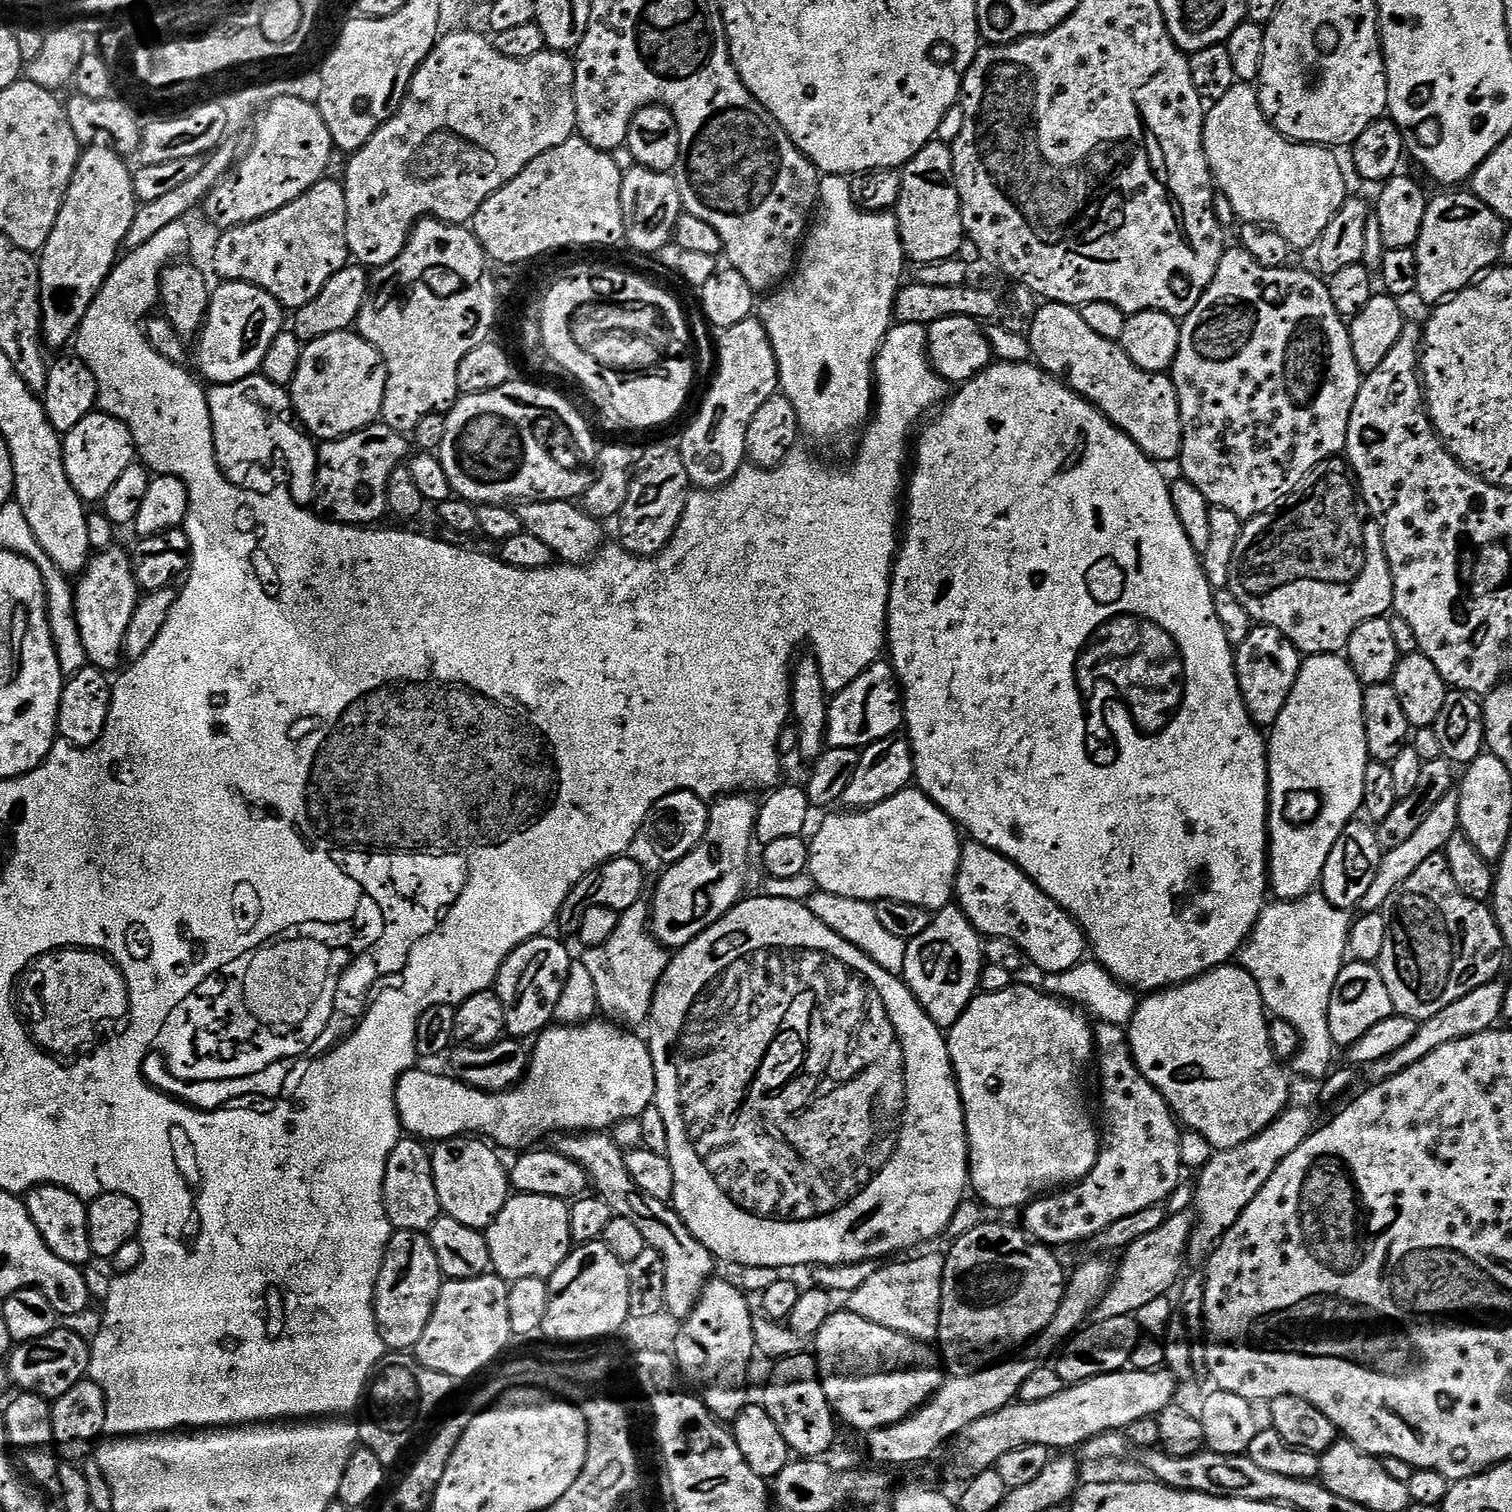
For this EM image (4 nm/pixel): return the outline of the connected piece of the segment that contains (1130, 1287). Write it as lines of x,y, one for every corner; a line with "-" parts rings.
1173,1211
1168,1219
1162,1222
1162,1226
1154,1230
1154,1234
1146,1234
1129,1248
1123,1249
1121,1256
1124,1257
1121,1258
1120,1264
1118,1260
1112,1284
1100,1299
1100,1305
1096,1307
1095,1319
1135,1316
1136,1312
1142,1310
1142,1306
1148,1305
1152,1299
1168,1296
1171,1288
1173,1287
1173,1291
1177,1287
1185,1271
1188,1241
1192,1239
1193,1227
1194,1216
1191,1211

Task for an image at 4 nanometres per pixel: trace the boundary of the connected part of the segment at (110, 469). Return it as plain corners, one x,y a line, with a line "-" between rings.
93,410
89,416
82,418
74,430
63,433
64,465
80,499
85,502
103,502
110,494
110,486
122,478
122,474
137,459
136,443
132,432
117,416
108,416
105,412

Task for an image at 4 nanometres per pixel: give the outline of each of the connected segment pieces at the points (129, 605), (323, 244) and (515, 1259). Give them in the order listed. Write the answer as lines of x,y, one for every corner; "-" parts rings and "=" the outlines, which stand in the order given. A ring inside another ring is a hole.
120,546
97,551
77,580
80,581
74,584
76,621
84,636
89,665
105,670
119,669
124,656
126,630
130,627
130,618
134,618
136,604
142,595
136,572
132,569
132,557
127,551
123,552
=
339,179
320,180
306,194
266,218
219,233
212,264
221,281
237,280
266,290
285,310
306,306
338,274
349,267
346,242
346,194
=
538,1194
509,1195
492,1225
486,1229
495,1275
509,1282
552,1276
574,1247
570,1234
569,1207
569,1201
558,1198
546,1198

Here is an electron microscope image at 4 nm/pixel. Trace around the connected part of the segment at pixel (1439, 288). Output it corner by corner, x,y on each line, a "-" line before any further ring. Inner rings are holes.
1468,190
1445,192
1448,192
1445,196
1433,195
1429,199
1426,218
1422,218
1422,234
1415,246
1418,258
1418,282
1415,295
1421,296
1428,306
1435,306
1447,300
1448,297
1455,296
1481,274
1487,273
1501,259
1500,251
1504,241
1506,222
1497,212
1490,210
1490,206
1486,206
1486,202
1482,202

